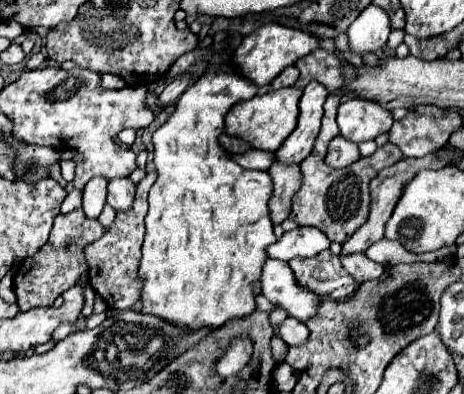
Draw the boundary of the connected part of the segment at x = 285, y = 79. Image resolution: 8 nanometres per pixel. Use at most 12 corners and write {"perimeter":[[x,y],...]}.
{"perimeter":[[298,68],[282,70],[274,82],[272,90],[292,86],[298,80]]}

